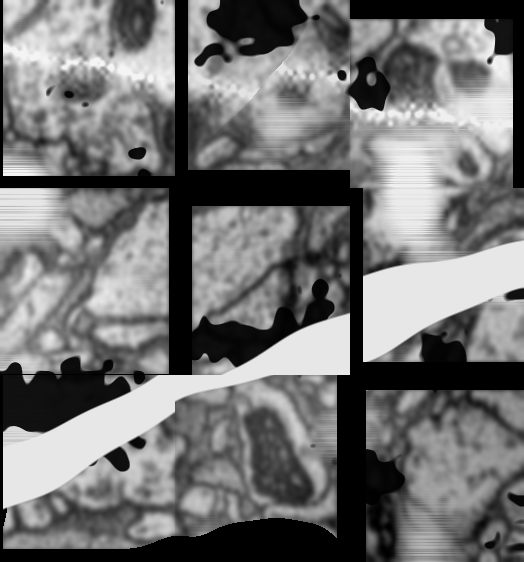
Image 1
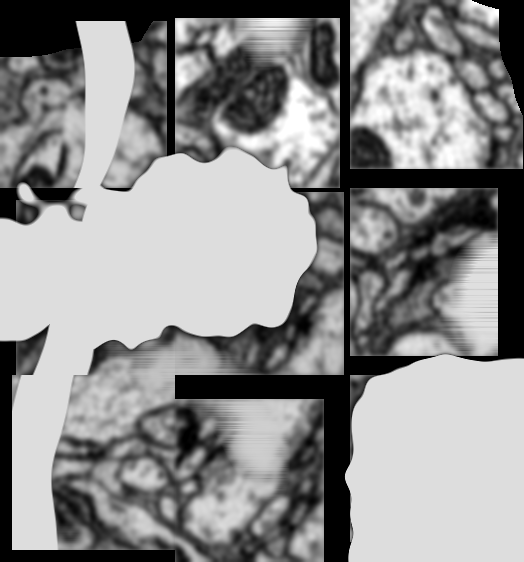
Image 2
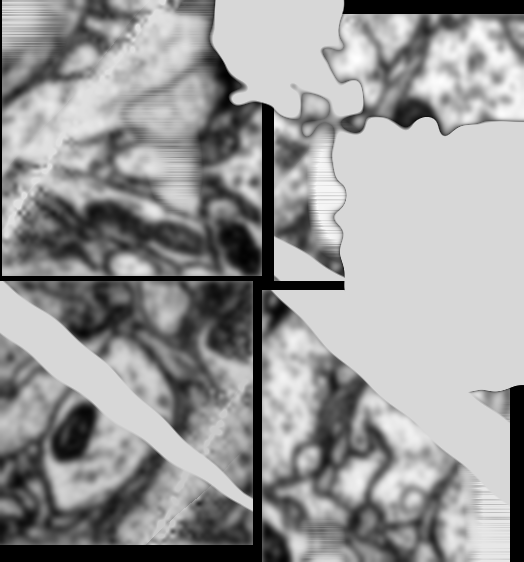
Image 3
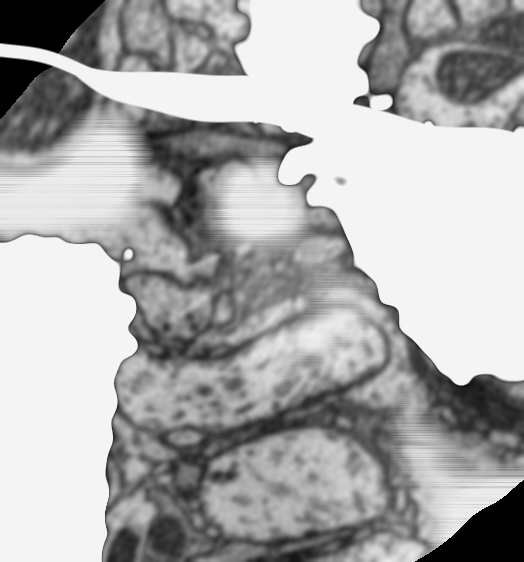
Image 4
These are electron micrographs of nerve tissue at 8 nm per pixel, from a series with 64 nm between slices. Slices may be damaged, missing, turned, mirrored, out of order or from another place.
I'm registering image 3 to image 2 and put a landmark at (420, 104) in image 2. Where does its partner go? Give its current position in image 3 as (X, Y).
(471, 70)

